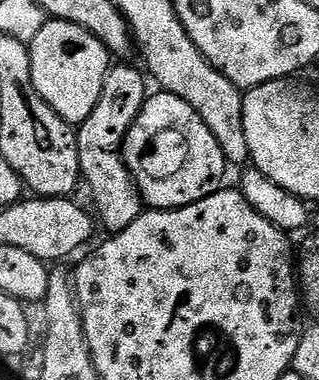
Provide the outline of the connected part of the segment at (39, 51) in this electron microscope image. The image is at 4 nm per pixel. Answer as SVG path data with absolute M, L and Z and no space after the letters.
M45 19L42 30L28 44L34 90L67 124L79 126L94 114L110 71L110 53L94 34L74 22Z

